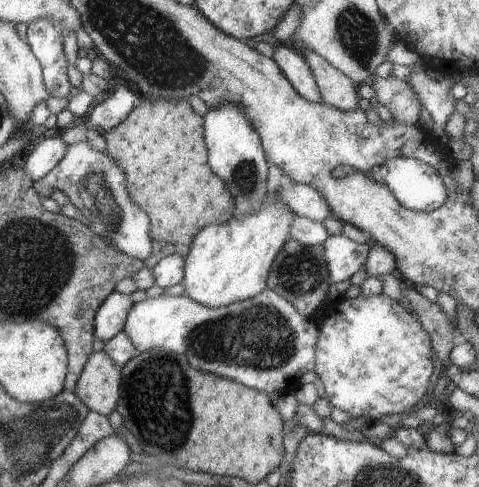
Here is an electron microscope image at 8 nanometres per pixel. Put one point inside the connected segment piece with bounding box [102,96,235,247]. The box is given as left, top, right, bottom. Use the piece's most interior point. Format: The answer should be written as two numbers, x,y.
160,146

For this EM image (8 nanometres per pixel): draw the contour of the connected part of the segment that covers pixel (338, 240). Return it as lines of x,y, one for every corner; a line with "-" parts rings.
330,235
323,248
330,284
349,280
366,263
371,250
368,244
356,243
345,235

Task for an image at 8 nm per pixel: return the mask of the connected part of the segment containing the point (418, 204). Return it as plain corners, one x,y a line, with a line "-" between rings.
405,157
389,159
382,166
375,167
371,174
373,179
385,182
393,191
394,197
405,208
430,213
443,206
447,200
447,189
441,176
431,165
417,159

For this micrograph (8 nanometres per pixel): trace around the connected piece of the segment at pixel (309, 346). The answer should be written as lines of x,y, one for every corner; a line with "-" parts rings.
265,289
250,299
243,299
225,307
209,308
191,300
186,295
146,299
136,302
127,314
123,331
136,348
136,355
152,349
174,352
186,356
188,364
202,372
212,372
238,384
266,392
295,392
301,387
300,378
316,368
316,345
319,328
313,318
303,316
298,310
279,296
274,290

